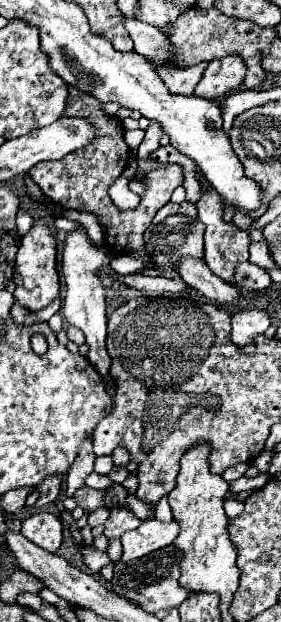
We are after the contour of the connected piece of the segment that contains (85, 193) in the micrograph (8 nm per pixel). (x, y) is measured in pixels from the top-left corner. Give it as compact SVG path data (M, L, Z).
M70 89L70 97L66 103L66 111L64 115L70 117L84 117L98 129L96 141L92 141L92 145L72 151L66 157L62 157L60 161L44 161L40 165L34 165L30 169L30 177L32 181L42 189L42 193L52 201L58 203L66 209L78 209L78 211L90 211L94 215L100 217L100 225L104 227L106 233L106 251L116 257L116 255L128 255L136 249L144 247L144 231L148 229L148 225L152 223L156 211L170 201L172 191L182 185L184 175L182 175L182 167L180 165L162 165L160 169L150 171L141 175L146 181L148 191L144 195L144 199L140 201L140 205L134 211L120 211L110 195L108 189L110 185L116 181L116 177L124 171L124 167L128 165L128 155L130 149L124 143L124 127L120 123L118 117L106 115L102 111L102 103L92 97L90 93L84 93L80 89Z

